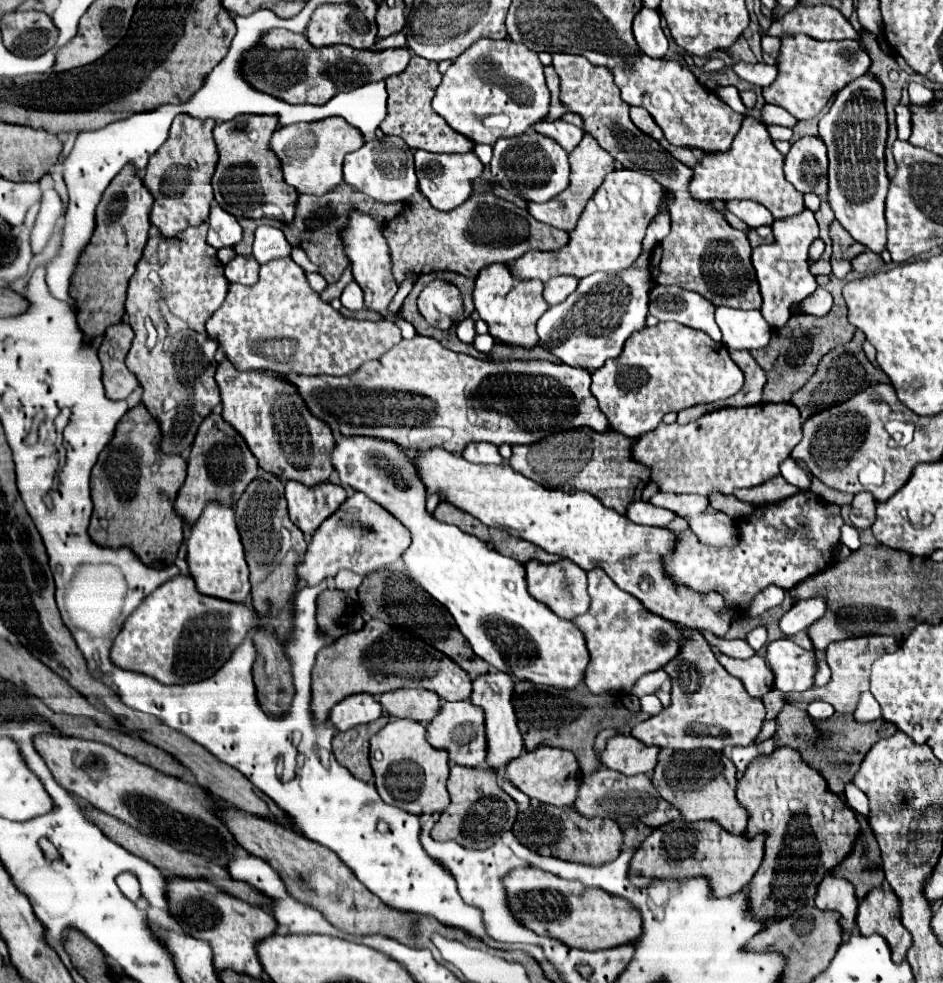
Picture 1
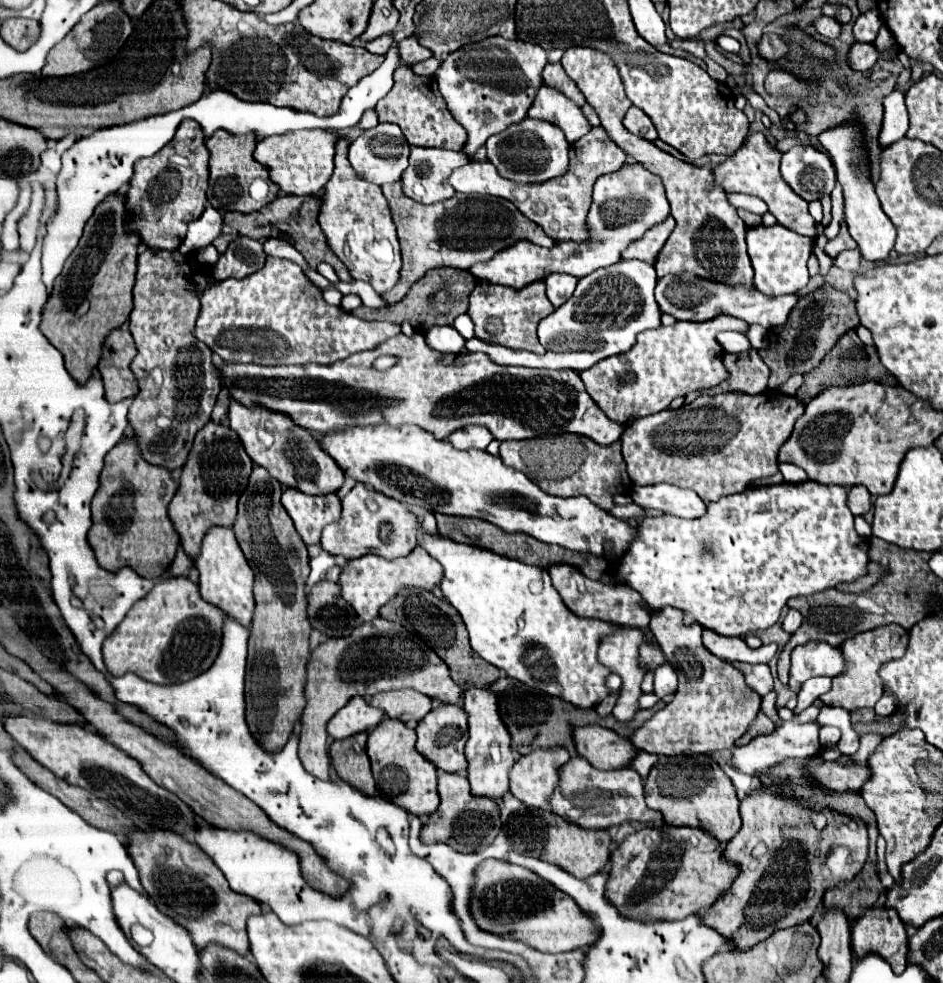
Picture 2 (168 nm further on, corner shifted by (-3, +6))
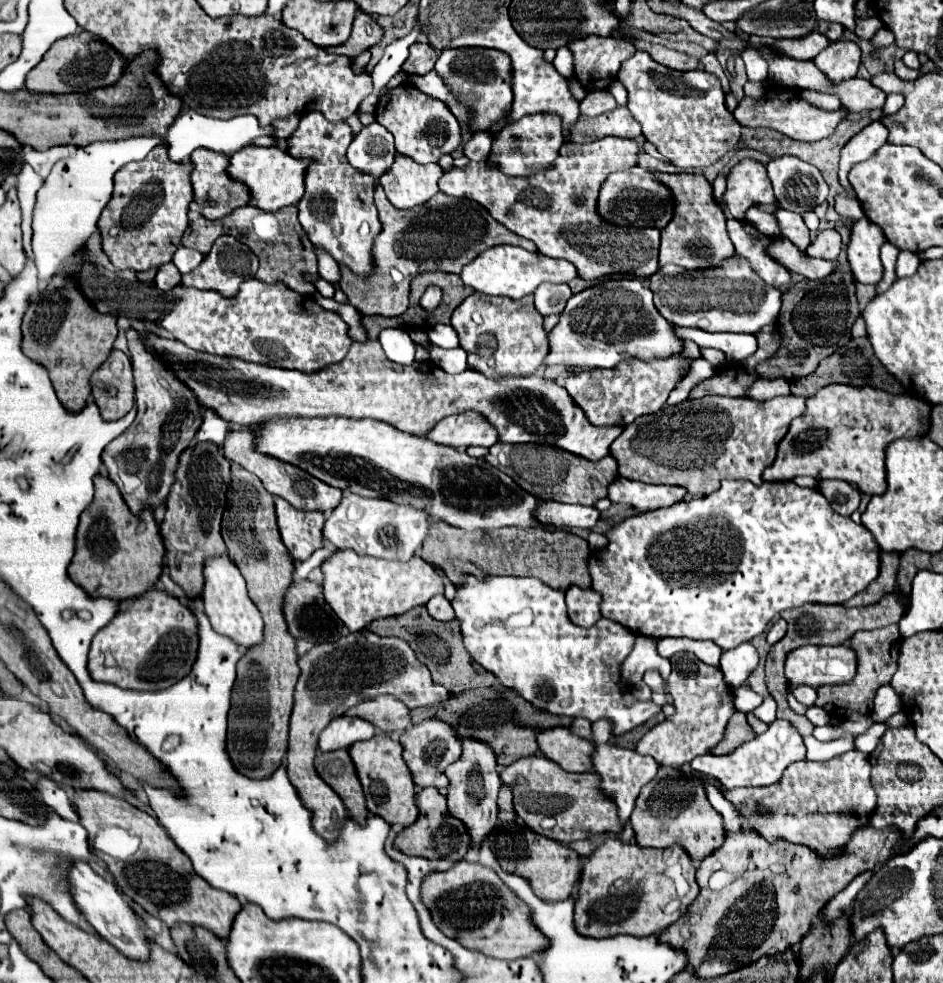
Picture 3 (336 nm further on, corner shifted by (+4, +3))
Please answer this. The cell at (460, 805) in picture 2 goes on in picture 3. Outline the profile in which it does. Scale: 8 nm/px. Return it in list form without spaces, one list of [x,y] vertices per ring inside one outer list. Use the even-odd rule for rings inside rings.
[[[422,788],[420,794],[416,792],[416,806],[418,806],[418,820],[412,826],[406,826],[394,840],[394,846],[408,856],[420,856],[426,860],[462,860],[470,848],[468,834],[460,820],[448,816],[446,798],[436,792],[436,788]]]

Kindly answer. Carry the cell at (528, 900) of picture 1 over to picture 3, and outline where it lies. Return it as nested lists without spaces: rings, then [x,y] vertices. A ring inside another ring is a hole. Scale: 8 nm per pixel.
[[[460,860],[452,864],[448,870],[430,872],[422,880],[420,898],[422,898],[422,904],[430,910],[434,924],[444,932],[444,936],[454,938],[464,948],[478,950],[490,958],[502,958],[502,960],[526,958],[526,956],[540,954],[548,944],[548,940],[544,940],[544,936],[540,936],[540,932],[532,928],[526,904],[520,904],[520,900],[516,900],[516,896],[512,896],[512,892],[508,892],[508,888],[500,884],[500,878],[490,868],[484,868],[480,864],[470,864]]]

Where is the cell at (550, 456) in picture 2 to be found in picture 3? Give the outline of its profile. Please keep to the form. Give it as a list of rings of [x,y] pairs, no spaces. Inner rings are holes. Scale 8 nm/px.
[[[498,442],[490,448],[486,462],[494,468],[508,474],[520,488],[538,496],[542,500],[564,502],[574,500],[576,504],[594,506],[600,498],[606,498],[608,484],[618,476],[618,464],[612,456],[606,456],[600,462],[588,462],[580,456],[572,456],[560,448],[544,444],[504,444]]]

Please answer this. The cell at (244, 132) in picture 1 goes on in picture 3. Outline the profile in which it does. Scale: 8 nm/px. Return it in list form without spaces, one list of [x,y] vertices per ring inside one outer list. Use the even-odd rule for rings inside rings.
[[[204,148],[192,152],[190,162],[194,164],[192,170],[192,188],[194,188],[194,204],[190,204],[190,210],[202,214],[208,220],[224,218],[228,212],[246,206],[248,204],[248,190],[242,184],[236,184],[236,180],[228,178],[226,166],[228,156],[218,156],[218,152],[208,152]]]

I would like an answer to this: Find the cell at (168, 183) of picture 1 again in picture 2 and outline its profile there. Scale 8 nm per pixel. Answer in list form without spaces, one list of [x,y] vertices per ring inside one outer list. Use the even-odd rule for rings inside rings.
[[[185,119],[175,137],[153,157],[139,159],[127,193],[127,207],[137,215],[135,229],[153,249],[175,249],[181,245],[187,225],[203,213],[207,205],[207,181],[209,181],[209,151],[205,147],[205,135],[199,123]]]

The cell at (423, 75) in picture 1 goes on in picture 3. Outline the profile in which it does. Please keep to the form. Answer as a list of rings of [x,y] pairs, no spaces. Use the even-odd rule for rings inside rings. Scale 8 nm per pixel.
[[[400,84],[398,88],[380,96],[376,108],[376,122],[392,132],[398,154],[408,156],[418,164],[438,162],[442,154],[450,154],[462,144],[460,124],[456,124],[456,118],[446,108],[446,104],[422,94],[412,84]]]

